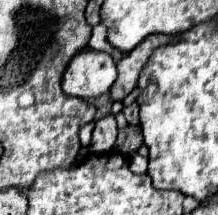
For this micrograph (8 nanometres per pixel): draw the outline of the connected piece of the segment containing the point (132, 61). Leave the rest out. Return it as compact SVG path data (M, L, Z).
M152 34L146 40L142 40L130 54L126 54L120 62L118 62L118 78L114 82L114 86L110 88L110 98L114 102L124 100L124 96L128 96L138 82L138 76L146 64L146 60L152 56L152 52L168 42L172 42L172 36L166 34Z

